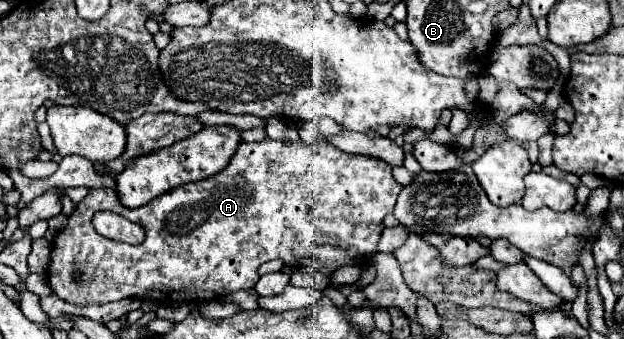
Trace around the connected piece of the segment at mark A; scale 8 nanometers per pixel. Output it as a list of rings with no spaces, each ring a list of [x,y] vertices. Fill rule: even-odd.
[[[269,137],[255,143],[239,143],[231,163],[217,175],[175,187],[137,209],[121,207],[115,189],[89,189],[53,243],[47,279],[53,293],[73,305],[103,305],[127,297],[157,303],[217,301],[239,289],[253,289],[259,277],[257,269],[271,259],[281,259],[285,265],[295,267],[309,265],[331,279],[339,267],[359,265],[367,255],[377,253],[377,243],[385,229],[383,217],[393,211],[401,189],[391,175],[391,165],[377,157],[343,153],[325,143],[307,145],[303,141],[273,141]],[[97,211],[113,211],[141,225],[145,229],[143,245],[133,247],[101,237],[87,221]],[[317,231],[341,239],[349,247],[319,247],[313,243],[313,233]],[[73,273],[81,273],[79,283],[73,281]]]

